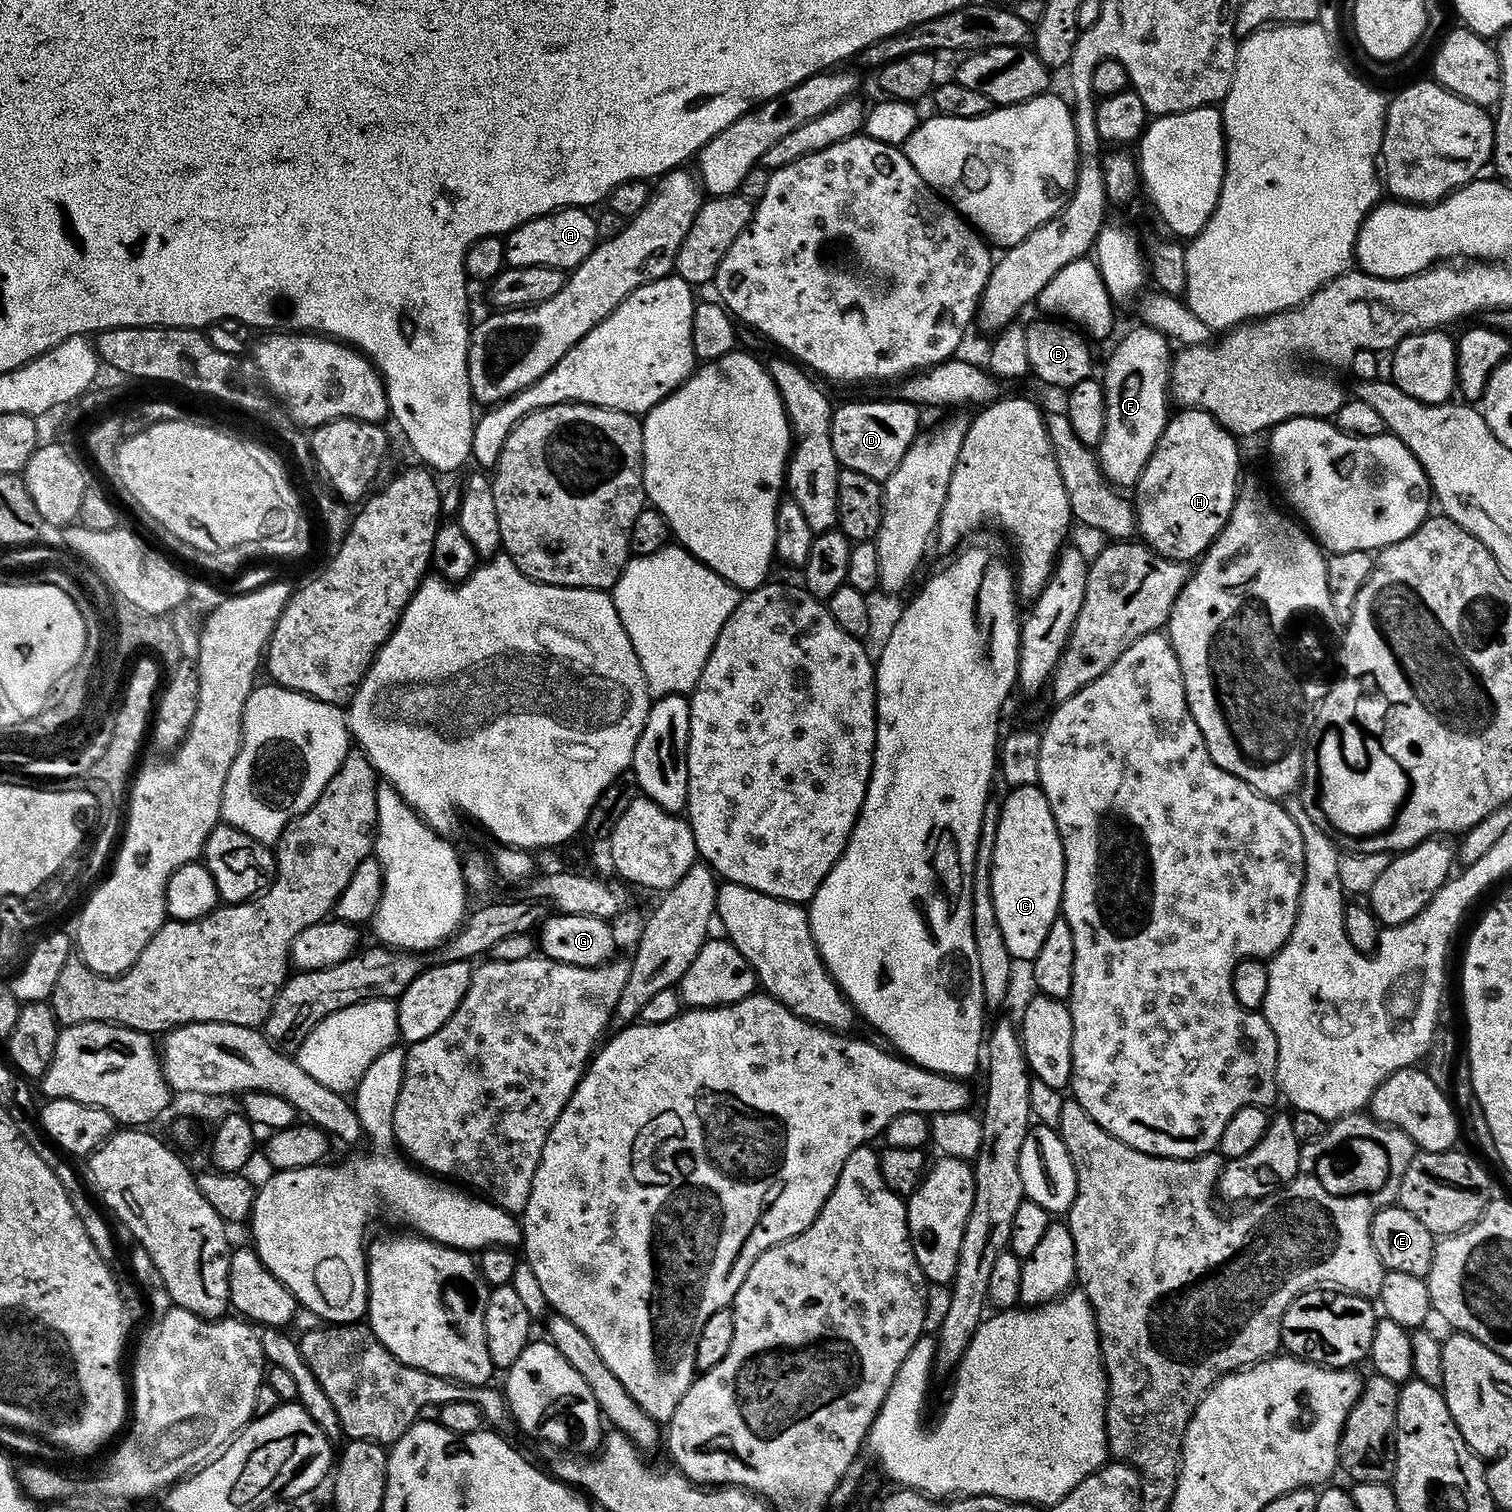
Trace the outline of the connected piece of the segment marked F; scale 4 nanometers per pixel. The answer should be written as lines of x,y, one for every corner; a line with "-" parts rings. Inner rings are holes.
1132,328
1116,344
1104,364
1106,426
1098,445
1098,459
1104,477
1121,489
1131,489
1138,482
1162,430
1168,425
1173,345
1156,329

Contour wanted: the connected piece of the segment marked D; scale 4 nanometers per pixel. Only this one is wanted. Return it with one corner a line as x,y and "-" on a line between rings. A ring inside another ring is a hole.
852,400
832,413
834,454
841,468
858,470
883,482
902,462
906,450
916,440
921,409
908,400

